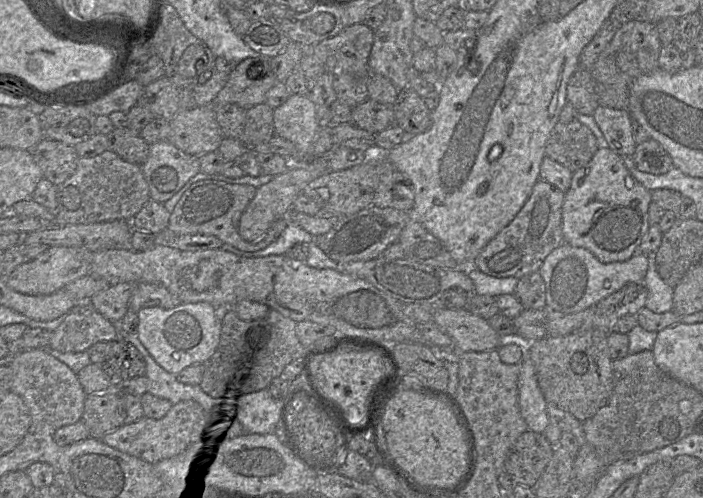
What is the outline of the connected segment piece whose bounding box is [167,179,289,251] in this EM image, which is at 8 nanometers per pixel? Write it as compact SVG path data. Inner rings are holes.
M199 180L189 186L170 212L167 228L178 234L205 234L218 237L242 251L264 249L275 241L289 223L287 217L277 220L260 240L244 240L239 232L239 220L248 204L254 198L257 188L250 184L231 184L220 180Z

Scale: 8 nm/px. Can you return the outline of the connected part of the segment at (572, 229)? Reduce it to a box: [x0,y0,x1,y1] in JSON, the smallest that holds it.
[562,147,651,263]

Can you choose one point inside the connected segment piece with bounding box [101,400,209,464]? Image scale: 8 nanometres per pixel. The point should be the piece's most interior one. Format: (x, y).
(152, 440)

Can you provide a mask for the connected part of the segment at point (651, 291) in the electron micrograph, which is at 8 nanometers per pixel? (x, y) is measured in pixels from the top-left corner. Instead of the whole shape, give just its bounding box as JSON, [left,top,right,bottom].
[644,253,674,313]

